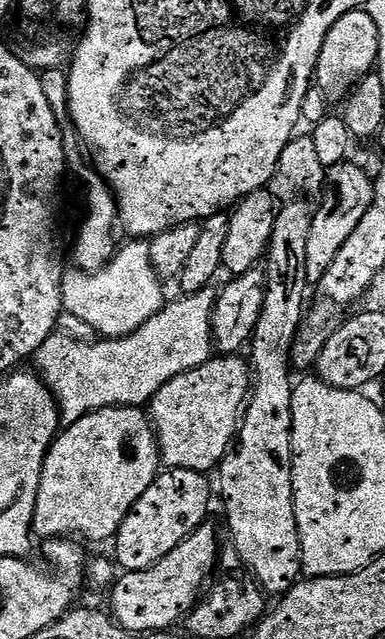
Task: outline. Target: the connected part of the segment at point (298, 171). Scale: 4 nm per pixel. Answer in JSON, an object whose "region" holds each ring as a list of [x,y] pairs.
{"region":[[[296,136],[291,139],[290,144],[285,148],[285,152],[281,152],[281,160],[277,164],[275,174],[271,178],[270,192],[275,197],[277,207],[277,217],[275,219],[275,227],[273,228],[273,236],[271,244],[267,247],[265,255],[265,269],[267,271],[267,291],[265,292],[265,304],[261,308],[261,316],[257,320],[257,328],[255,335],[252,336],[249,343],[249,351],[251,350],[251,358],[249,357],[249,365],[253,375],[253,385],[249,391],[249,401],[246,403],[245,409],[241,414],[241,425],[236,433],[234,443],[230,450],[227,451],[223,461],[217,467],[217,475],[219,474],[219,486],[217,482],[217,490],[223,493],[223,506],[227,509],[227,524],[231,528],[231,538],[235,541],[235,548],[243,557],[243,562],[249,569],[255,573],[254,581],[262,586],[268,595],[282,596],[300,581],[301,578],[301,544],[299,543],[299,529],[297,528],[297,516],[293,508],[293,363],[291,361],[291,349],[295,343],[295,337],[299,334],[299,327],[305,321],[303,309],[307,306],[307,291],[309,285],[306,280],[306,260],[305,252],[308,251],[309,232],[313,228],[314,217],[318,214],[319,203],[324,194],[324,182],[319,179],[319,174],[325,168],[321,164],[321,159],[317,156],[317,151],[313,145],[313,140],[309,136]]]}

